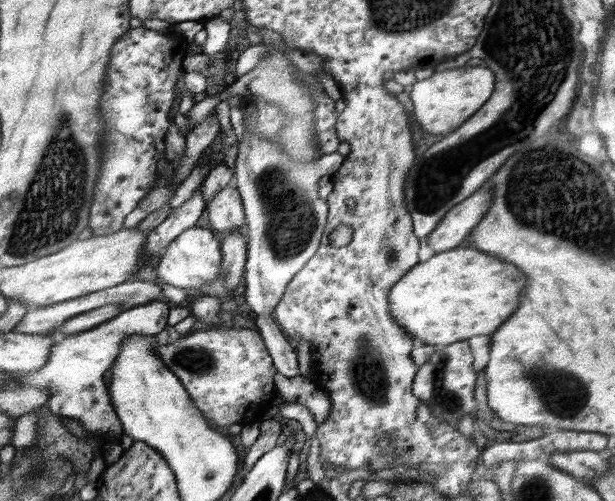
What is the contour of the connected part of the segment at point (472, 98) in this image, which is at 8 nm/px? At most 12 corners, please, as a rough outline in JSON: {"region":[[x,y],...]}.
{"region":[[490,68],[416,81],[409,96],[424,132],[450,134],[490,98]]}

